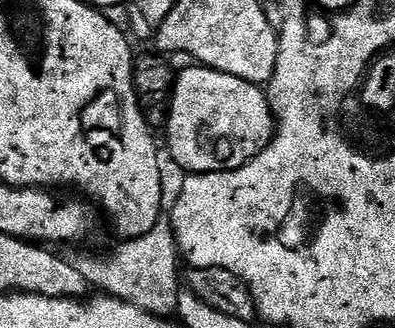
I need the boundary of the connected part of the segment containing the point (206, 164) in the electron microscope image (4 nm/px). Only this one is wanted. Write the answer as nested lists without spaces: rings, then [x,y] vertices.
[[[205,64],[194,65],[175,77],[164,133],[170,137],[170,154],[183,166],[183,171],[211,174],[217,170],[238,170],[274,139],[275,129],[274,111],[267,91],[261,85],[213,70]]]

